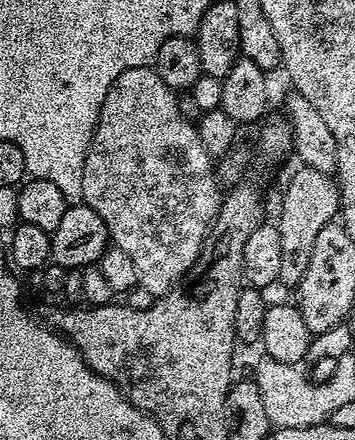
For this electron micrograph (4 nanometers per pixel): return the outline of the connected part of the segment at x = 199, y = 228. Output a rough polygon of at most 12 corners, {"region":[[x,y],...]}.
{"region":[[155,67],[96,119],[83,203],[163,296],[222,199]]}

